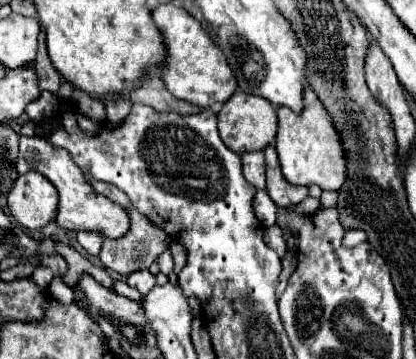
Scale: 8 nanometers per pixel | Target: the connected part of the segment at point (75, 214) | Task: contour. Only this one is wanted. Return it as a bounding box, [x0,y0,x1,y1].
[17,137,129,239]

